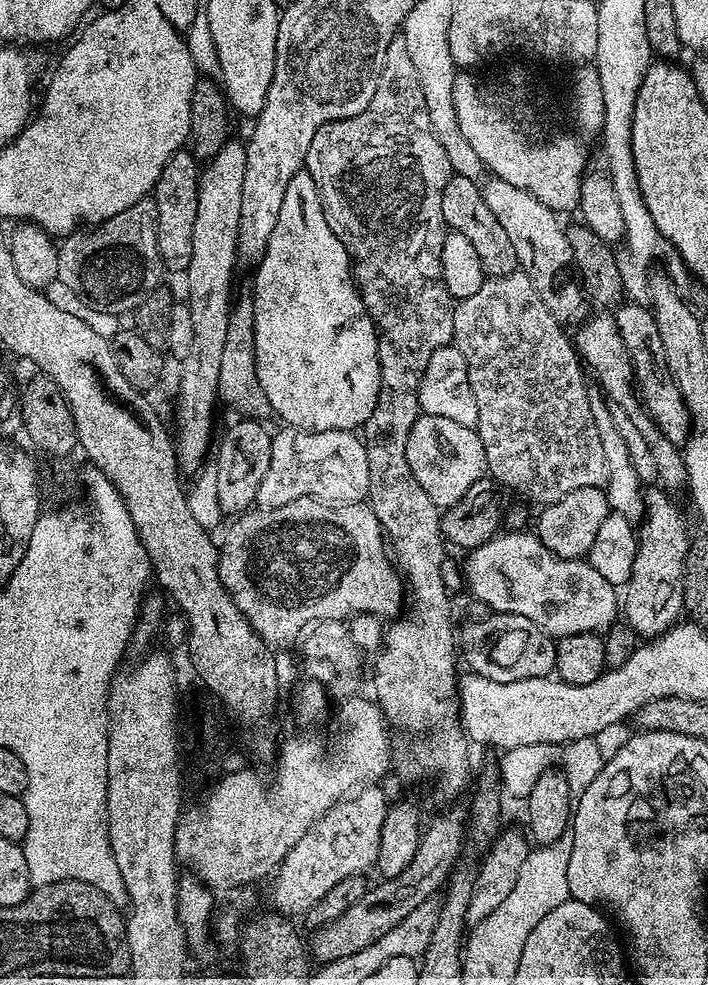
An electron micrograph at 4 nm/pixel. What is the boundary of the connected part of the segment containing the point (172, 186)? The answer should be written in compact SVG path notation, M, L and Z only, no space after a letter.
M181 150L162 166L154 189L156 201L156 233L161 265L172 272L187 273L190 258L194 255L194 217L198 214L198 186L201 165L191 151Z

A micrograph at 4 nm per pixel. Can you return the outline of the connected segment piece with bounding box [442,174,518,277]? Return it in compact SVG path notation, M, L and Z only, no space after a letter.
M453 174L446 182L446 190L442 190L442 218L451 231L470 238L482 262L485 277L505 276L517 271L518 254L514 254L514 245L510 243L506 230L502 230L498 218L494 218L490 206L486 206L486 198L476 180Z

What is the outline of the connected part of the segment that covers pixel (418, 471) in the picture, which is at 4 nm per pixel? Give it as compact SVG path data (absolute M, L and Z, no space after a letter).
M421 415L406 438L406 462L410 462L410 472L418 478L418 486L430 494L430 502L443 510L454 506L474 482L485 479L488 471L486 450L482 438L475 428L467 428L450 418Z

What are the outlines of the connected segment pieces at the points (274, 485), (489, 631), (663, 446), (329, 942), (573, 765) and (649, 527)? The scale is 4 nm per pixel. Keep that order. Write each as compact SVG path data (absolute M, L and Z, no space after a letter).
M287 426L281 427L281 432L278 431L273 435L272 438L272 449L270 450L270 466L266 466L266 478L262 478L262 486L258 486L258 494L256 495L256 508L277 508L278 506L286 506L286 502L294 502L298 498L302 498L303 496L312 496L316 500L322 500L330 504L338 505L338 504L358 504L361 503L367 497L368 487L370 486L370 466L366 466L366 450L364 449L363 439L355 431L347 432L346 430L322 430L321 432L303 432L302 430L298 430L297 428L289 428Z
M492 612L488 614L485 620L476 620L473 624L468 624L464 628L464 633L459 633L458 640L464 643L464 652L462 648L462 660L469 664L471 671L475 675L482 678L490 678L490 682L522 682L522 678L542 678L543 676L552 676L556 670L556 640L549 636L538 626L534 626L534 622L530 622L530 618L522 618L522 614L514 614L513 612Z
M596 310L589 315L583 324L579 325L580 340L578 339L578 352L583 363L600 379L599 391L615 407L626 410L630 422L638 426L642 438L646 438L646 446L650 446L650 454L654 454L654 466L658 466L658 481L665 489L683 489L688 482L686 466L684 465L683 451L677 445L671 444L660 433L658 426L650 418L650 414L644 408L643 403L634 387L632 374L632 359L626 350L626 342L622 342L622 334L618 334L618 322L615 315L608 310Z
M452 808L437 824L429 828L427 825L421 831L414 862L410 862L410 866L406 866L398 878L381 879L377 888L376 885L369 887L367 894L358 898L358 902L351 904L342 915L313 931L316 933L312 936L312 948L310 944L311 959L317 965L322 965L346 958L349 954L358 954L358 950L366 950L370 942L378 942L382 934L394 930L402 918L407 918L418 906L422 906L422 902L433 899L447 885L464 844L466 848L466 812L465 809L463 812L460 808Z
M578 738L569 744L535 744L534 746L518 746L509 748L498 763L500 782L505 793L508 792L514 799L523 801L534 790L534 782L542 778L542 774L553 771L554 766L562 766L568 777L570 794L578 798L598 778L598 774L604 768L605 753L600 753L601 741L596 738Z
M659 491L647 493L646 519L638 532L633 570L622 588L623 619L640 638L655 638L667 632L681 619L684 612L684 566L687 562L690 531L684 521L683 510L668 497L671 495L667 491Z

